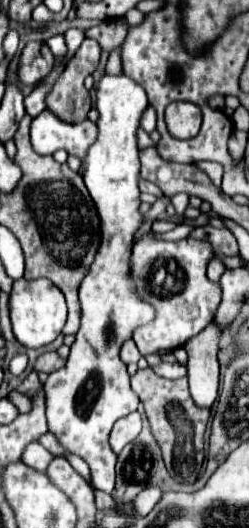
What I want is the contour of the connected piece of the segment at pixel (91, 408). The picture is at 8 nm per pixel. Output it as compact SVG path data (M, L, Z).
M105 73L97 83L95 107L99 111L99 121L97 121L99 133L97 133L95 143L87 151L83 181L99 211L101 249L99 249L87 277L81 281L81 287L79 287L79 301L81 301L83 317L81 317L81 329L75 335L77 339L71 345L69 359L67 359L65 367L61 367L59 371L53 371L47 379L47 383L43 385L49 431L59 439L59 443L63 447L67 447L71 453L75 453L87 461L87 465L91 469L91 487L101 489L105 493L111 493L115 489L115 461L117 461L117 455L109 447L109 431L117 419L133 413L139 405L139 397L131 391L131 385L129 385L127 365L119 359L119 349L121 349L123 341L127 341L131 337L135 327L151 321L155 315L153 307L135 295L135 291L133 291L135 283L127 279L127 275L129 275L127 245L131 243L135 231L139 229L139 225L143 221L143 215L139 213L139 185L137 185L137 181L139 181L137 129L139 129L139 121L141 121L141 115L147 109L147 105L149 103L147 103L145 89L139 83L135 83L133 79L129 79L125 73L119 73L119 75Z

